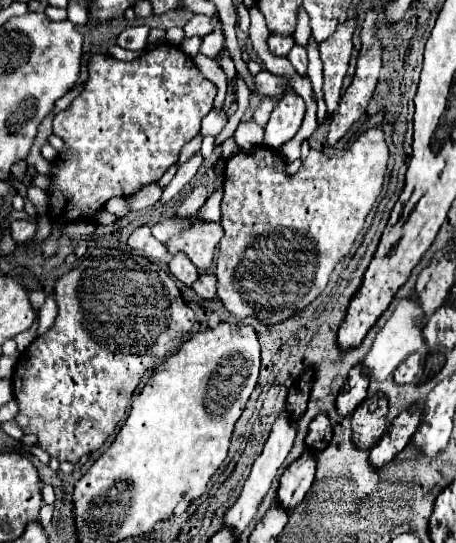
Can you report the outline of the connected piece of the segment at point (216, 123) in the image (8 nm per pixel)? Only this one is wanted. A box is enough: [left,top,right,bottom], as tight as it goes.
[200,109,226,137]

